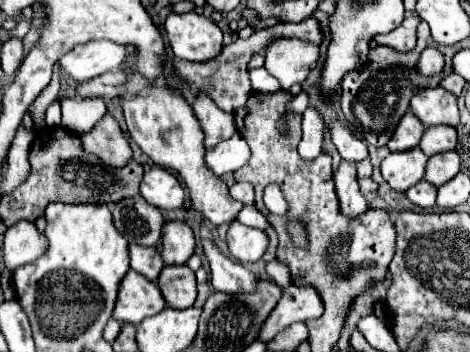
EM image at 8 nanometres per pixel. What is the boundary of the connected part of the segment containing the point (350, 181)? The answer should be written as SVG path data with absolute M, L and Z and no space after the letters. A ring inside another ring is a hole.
M342 161L338 171L334 173L336 181L336 195L340 203L340 213L344 217L358 219L368 211L368 203L360 193L358 181L356 181L356 165L348 165L348 161Z

